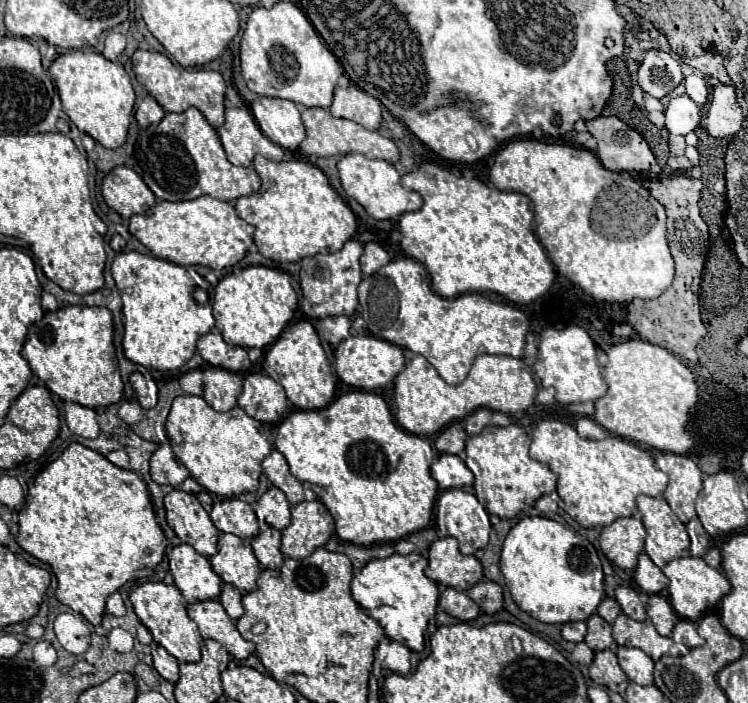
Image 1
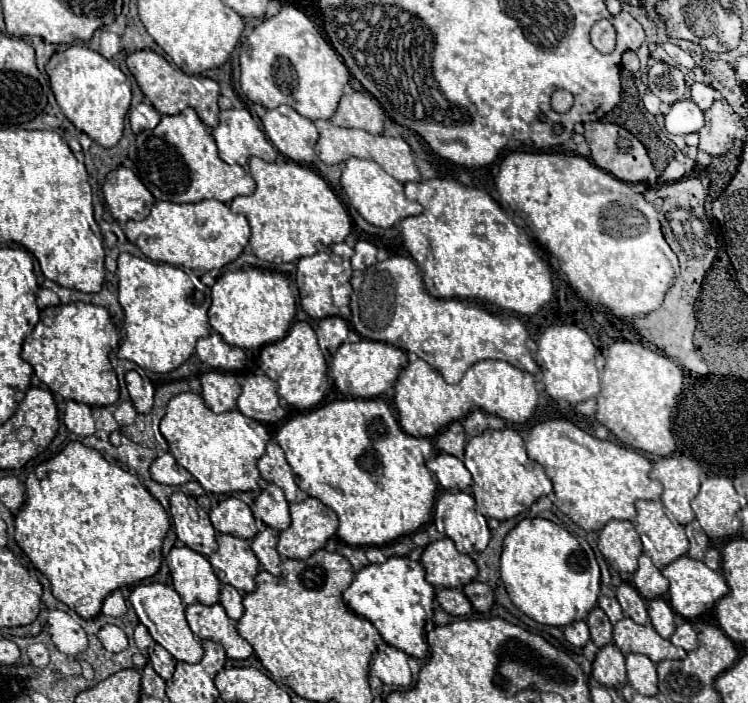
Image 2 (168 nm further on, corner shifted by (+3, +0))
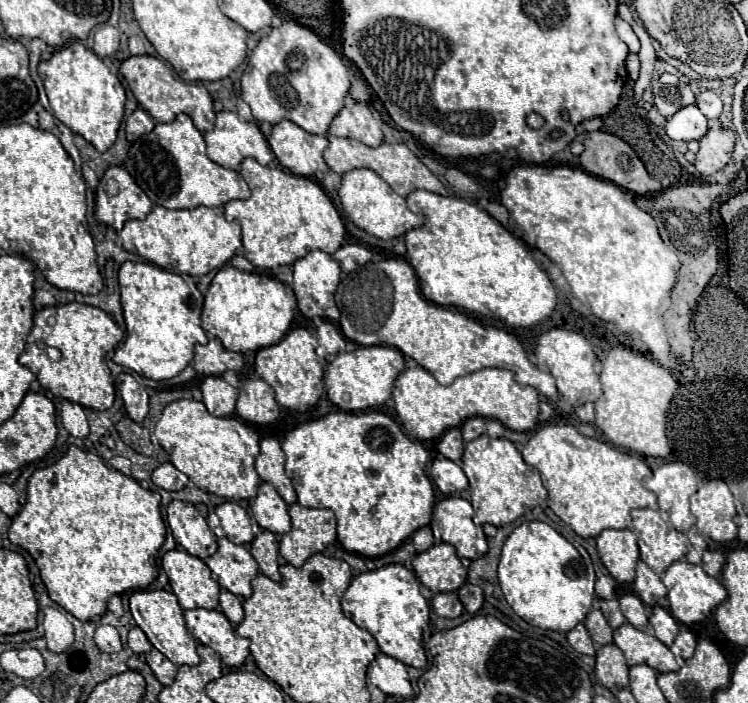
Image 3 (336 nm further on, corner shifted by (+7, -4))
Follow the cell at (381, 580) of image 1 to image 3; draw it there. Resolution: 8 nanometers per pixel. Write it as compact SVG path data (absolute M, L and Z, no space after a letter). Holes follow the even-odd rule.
M389 564L351 580L341 598L343 612L363 630L371 632L383 654L413 668L425 668L427 658L421 644L423 624L429 622L429 604L421 594L421 584L403 564Z

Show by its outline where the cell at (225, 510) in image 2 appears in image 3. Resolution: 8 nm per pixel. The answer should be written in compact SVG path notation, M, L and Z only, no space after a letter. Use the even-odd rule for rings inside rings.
M223 502L215 506L207 524L217 538L229 538L233 544L249 544L253 540L249 514L237 502Z

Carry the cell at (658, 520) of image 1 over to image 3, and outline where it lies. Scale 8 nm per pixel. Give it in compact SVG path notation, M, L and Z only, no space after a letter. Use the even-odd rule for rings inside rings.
M659 502L655 508L635 508L631 512L633 528L647 550L641 550L643 562L655 572L665 572L673 562L685 558L687 536L661 518Z

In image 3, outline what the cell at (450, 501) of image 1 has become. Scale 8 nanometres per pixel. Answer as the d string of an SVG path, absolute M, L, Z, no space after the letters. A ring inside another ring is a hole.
M449 496L443 498L433 510L433 517L430 523L435 543L447 542L453 544L457 550L457 556L477 560L487 552L487 537L482 528L473 524L473 506L469 500L461 496Z

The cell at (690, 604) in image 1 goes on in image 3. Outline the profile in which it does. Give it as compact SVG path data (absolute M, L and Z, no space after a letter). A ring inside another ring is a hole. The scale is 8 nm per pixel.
M677 560L673 562L663 574L661 574L661 580L663 584L667 586L669 594L669 610L679 622L683 624L693 624L693 622L701 622L703 618L707 618L711 614L711 610L715 606L719 606L725 598L727 598L727 592L725 588L709 574L703 572L701 566L695 566L695 564L689 564L685 560Z

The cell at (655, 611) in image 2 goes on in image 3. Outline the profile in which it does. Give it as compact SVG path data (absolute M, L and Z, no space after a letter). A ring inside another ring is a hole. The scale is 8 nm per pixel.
M655 606L651 610L651 616L649 616L649 624L653 626L655 630L655 636L665 644L665 646L671 646L677 632L679 632L679 624L677 620L661 606Z

